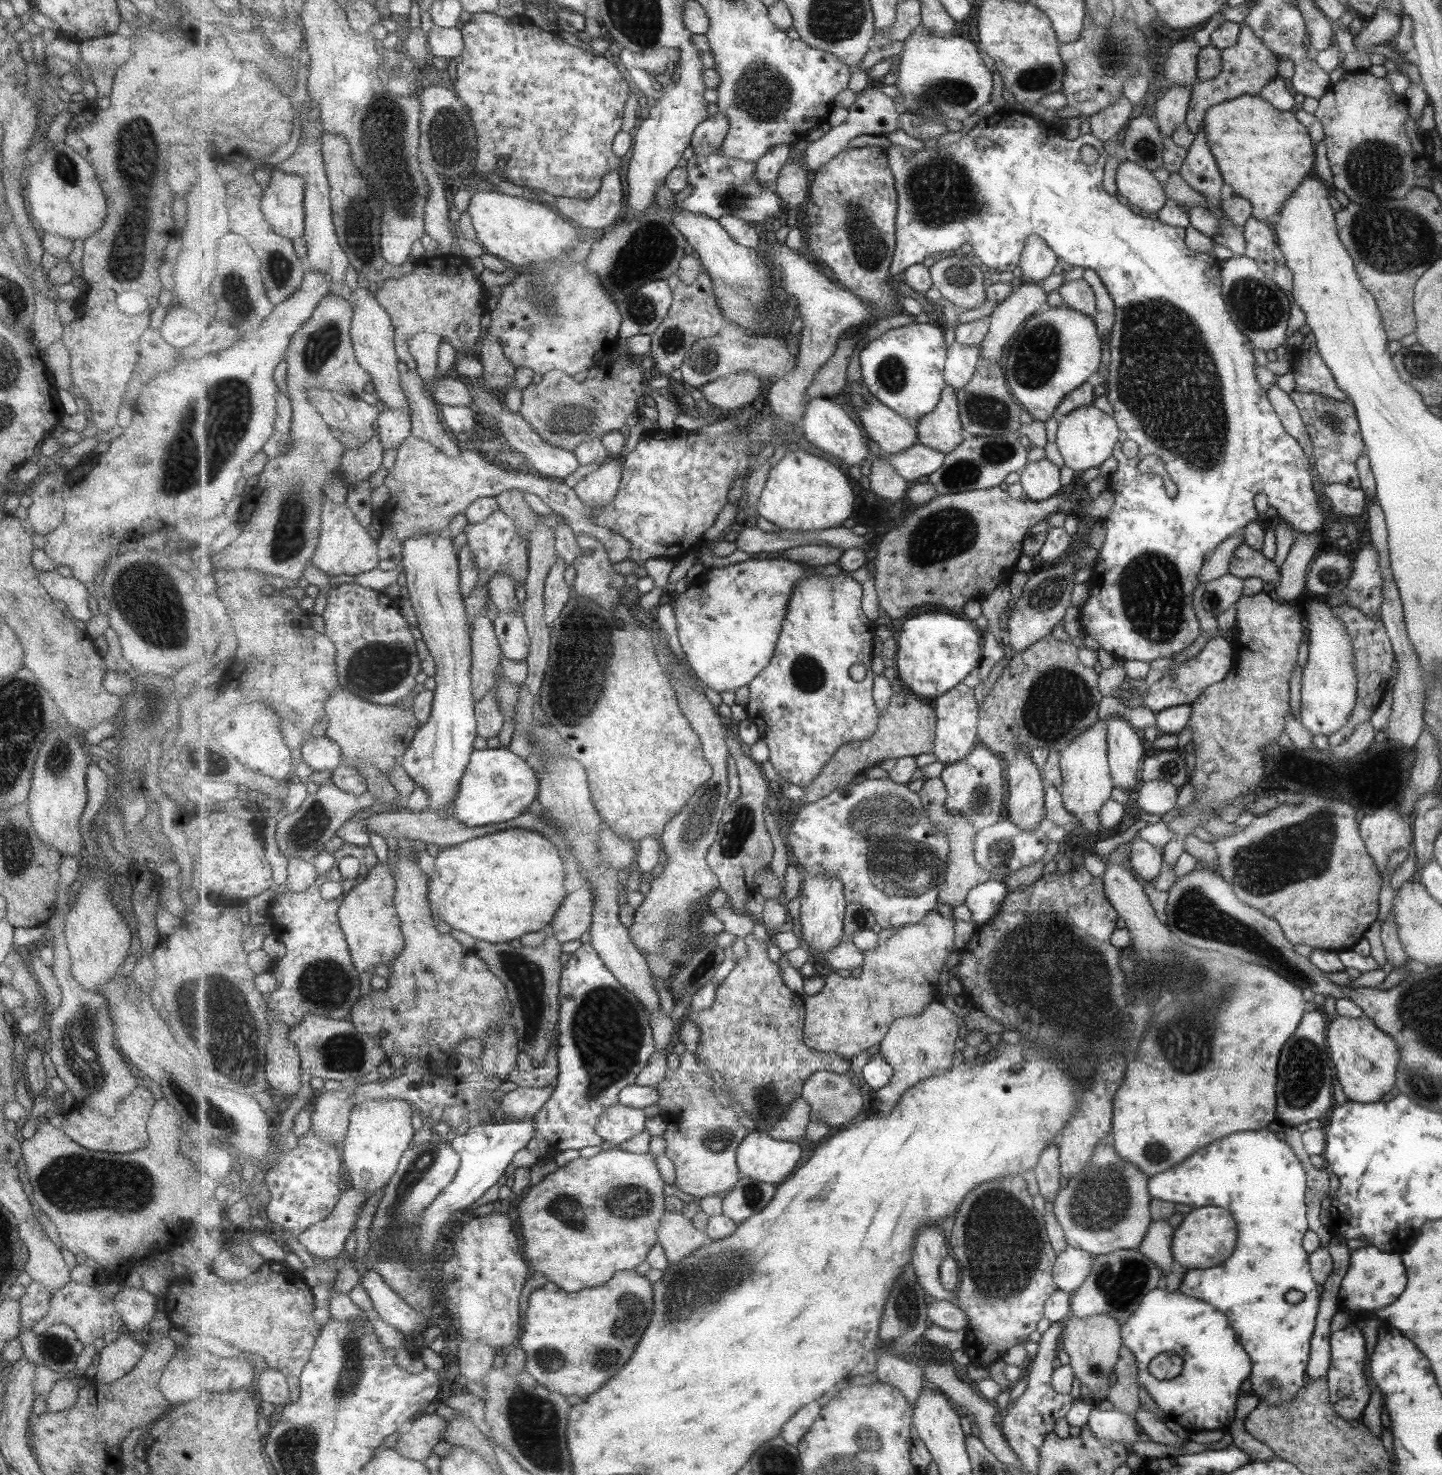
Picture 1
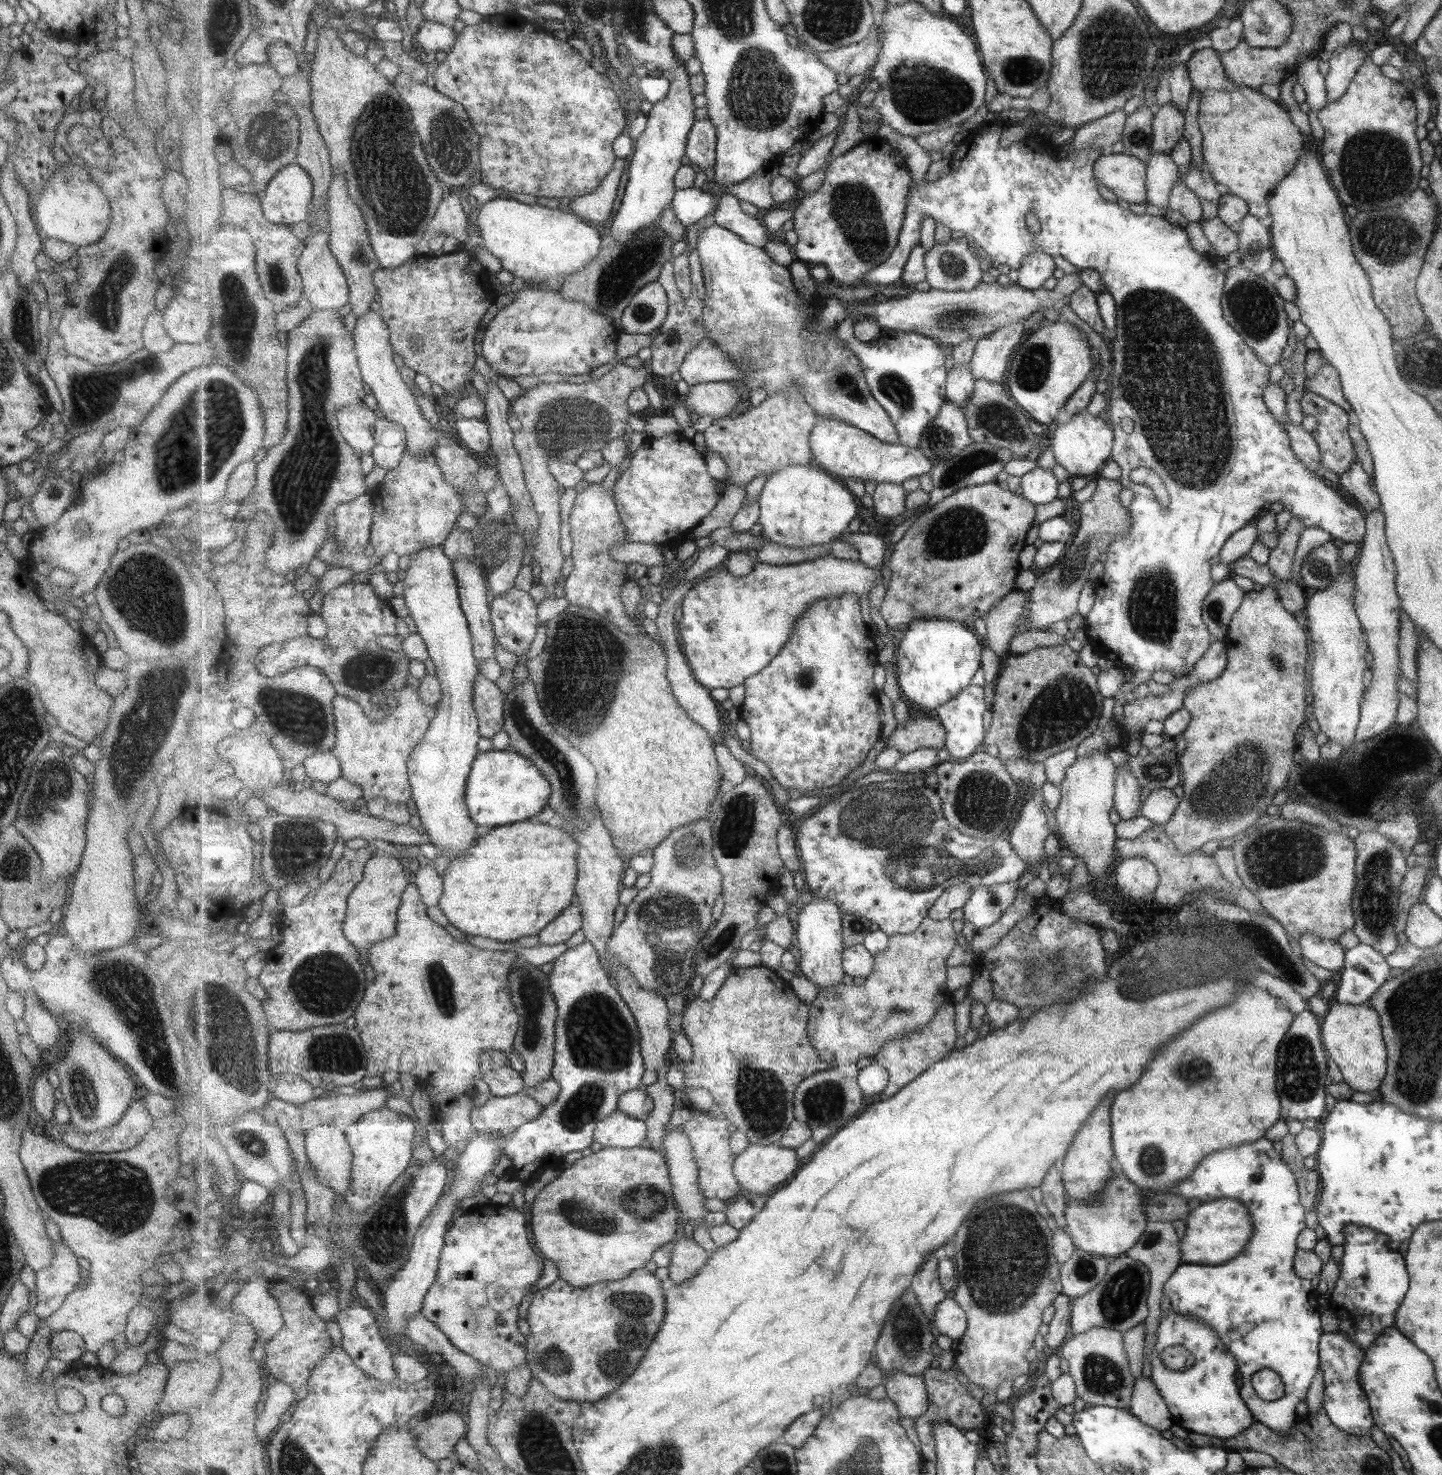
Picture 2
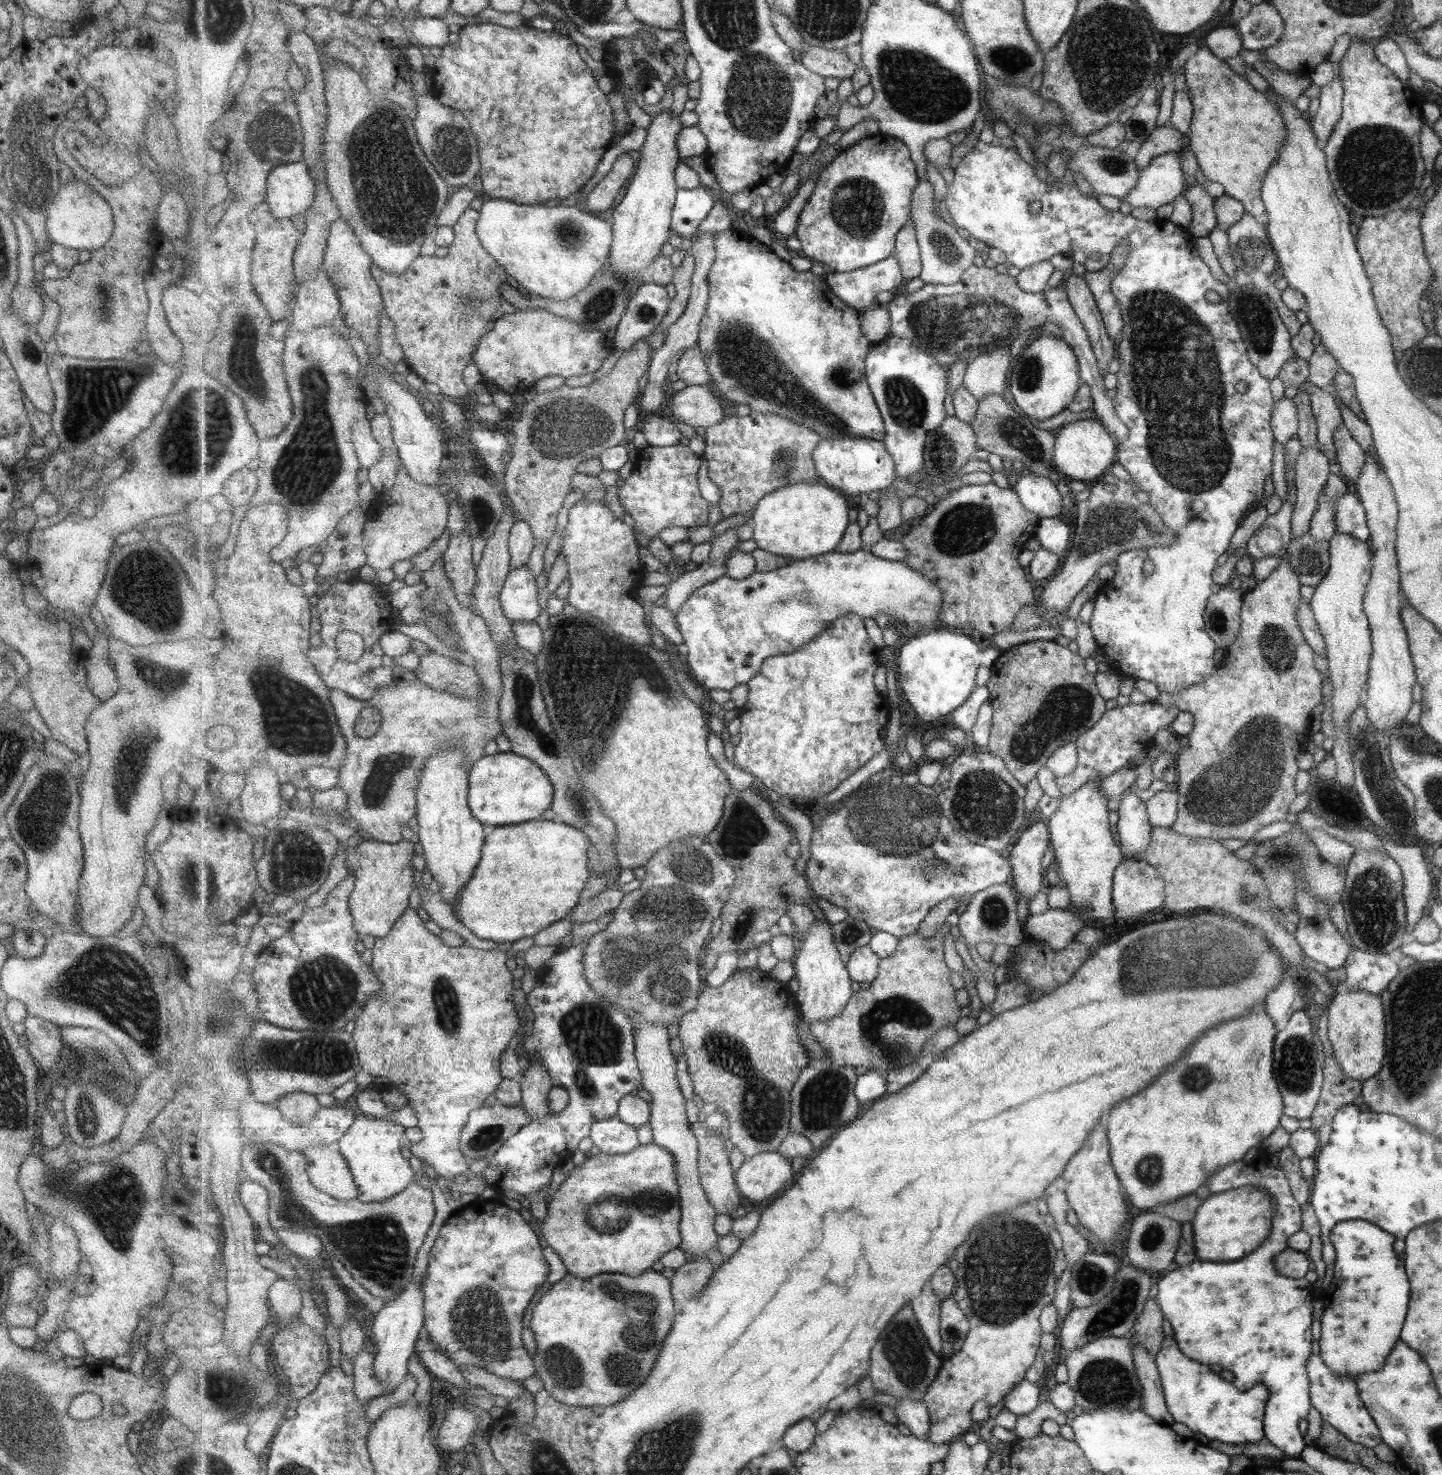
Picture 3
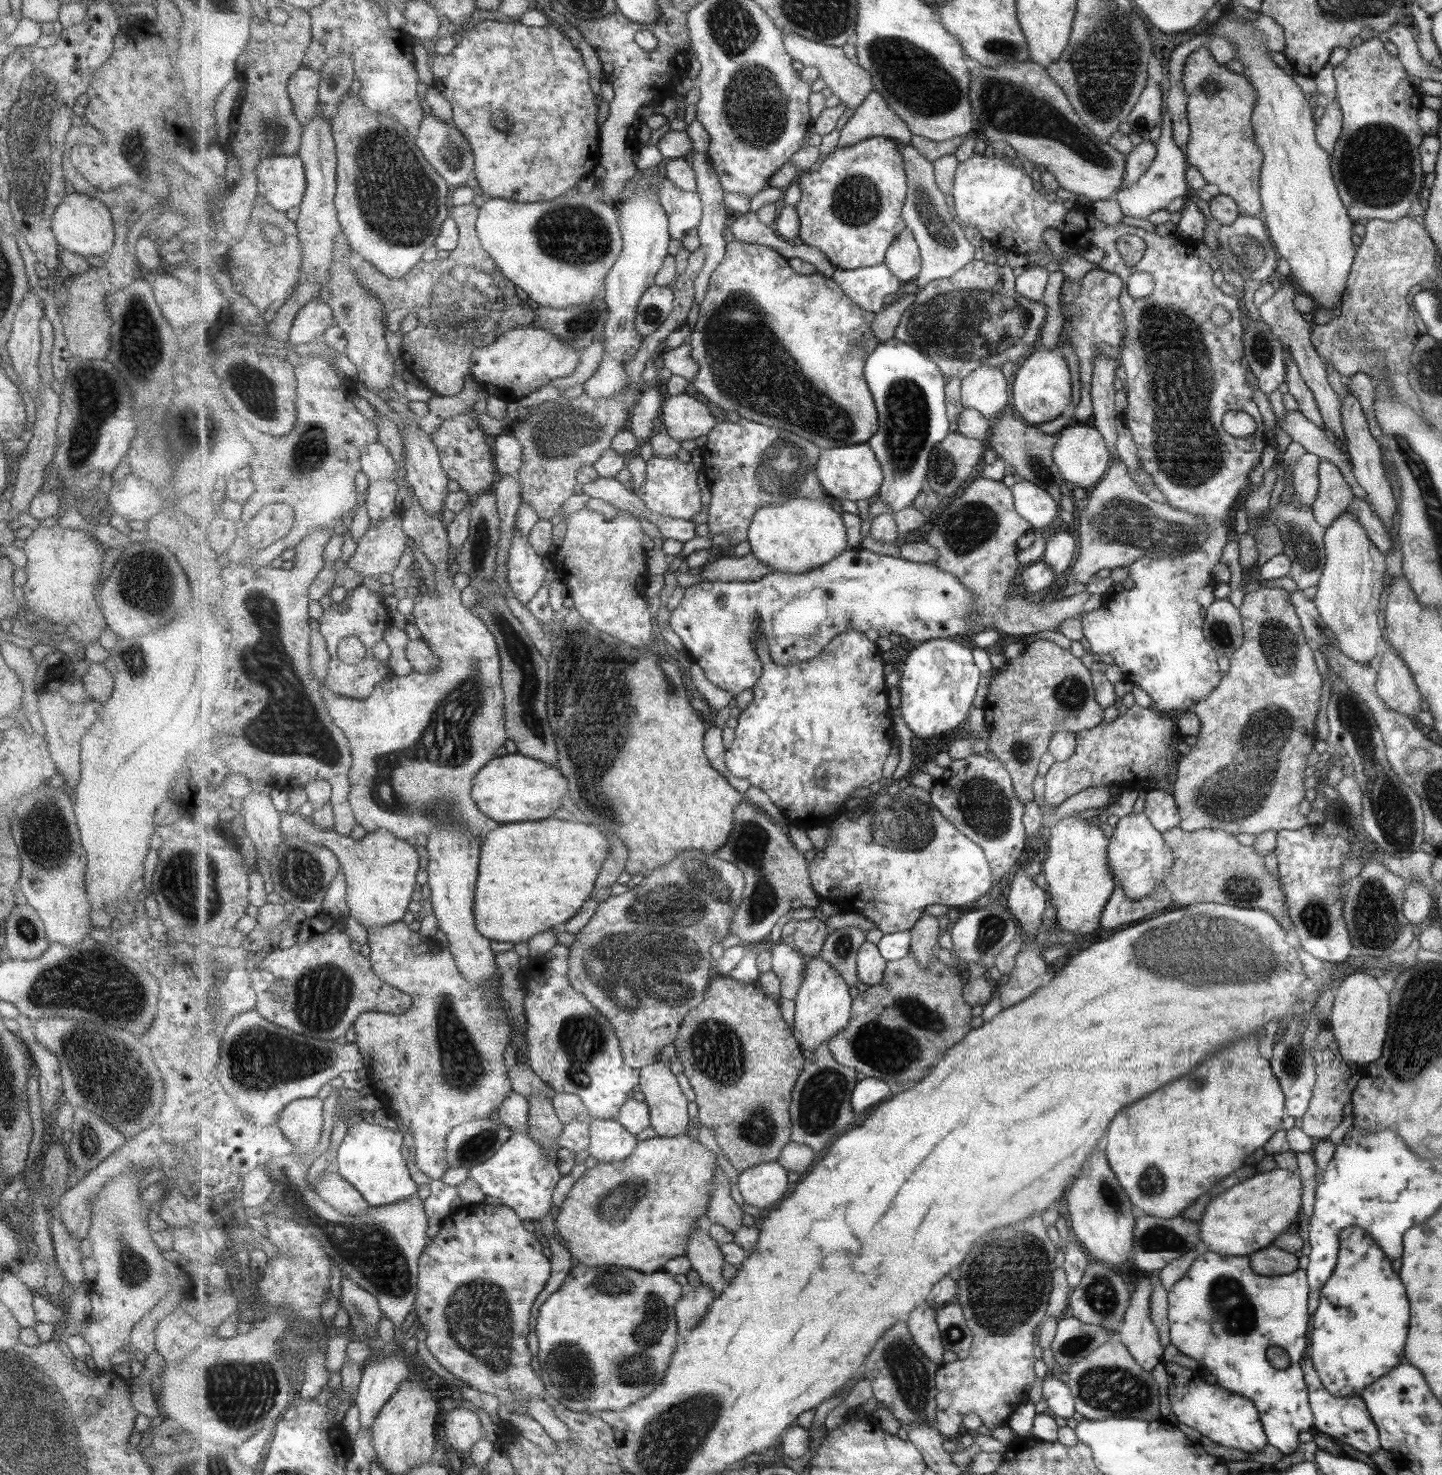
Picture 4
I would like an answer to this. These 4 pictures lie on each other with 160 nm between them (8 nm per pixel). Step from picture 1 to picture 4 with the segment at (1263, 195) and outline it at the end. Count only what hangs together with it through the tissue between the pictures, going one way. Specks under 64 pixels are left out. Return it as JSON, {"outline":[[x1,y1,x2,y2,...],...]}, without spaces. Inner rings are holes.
{"outline":[[1205,47,1188,55,1180,79,1187,96,1188,142,1183,152,1186,163,1196,168,1207,183,1215,185,1218,194,1231,197,1239,215,1255,217,1263,207,1259,204,1260,186,1257,186,1263,160,1251,134,1253,87,1243,75,1219,66]]}

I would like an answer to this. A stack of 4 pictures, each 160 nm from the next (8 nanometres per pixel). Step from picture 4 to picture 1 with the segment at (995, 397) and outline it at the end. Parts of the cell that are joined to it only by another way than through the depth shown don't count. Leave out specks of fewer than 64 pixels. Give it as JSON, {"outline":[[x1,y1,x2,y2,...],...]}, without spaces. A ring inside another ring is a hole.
{"outline":[[1041,282,1013,284,1010,294,989,315,990,331,980,344,982,358,997,363,1001,360,1001,348,1017,332,1021,322,1046,302,1040,286]]}

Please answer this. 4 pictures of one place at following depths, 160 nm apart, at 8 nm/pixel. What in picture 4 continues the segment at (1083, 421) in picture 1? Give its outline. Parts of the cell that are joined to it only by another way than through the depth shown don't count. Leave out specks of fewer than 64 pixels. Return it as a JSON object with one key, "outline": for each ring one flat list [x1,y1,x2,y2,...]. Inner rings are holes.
{"outline":[[1088,424,1074,427,1065,426,1057,434,1055,448,1052,449,1052,461,1060,471,1061,479,1069,486,1087,489,1097,485,1103,474,1106,474,1109,462,1109,453,1105,448,1104,439,1098,430]]}

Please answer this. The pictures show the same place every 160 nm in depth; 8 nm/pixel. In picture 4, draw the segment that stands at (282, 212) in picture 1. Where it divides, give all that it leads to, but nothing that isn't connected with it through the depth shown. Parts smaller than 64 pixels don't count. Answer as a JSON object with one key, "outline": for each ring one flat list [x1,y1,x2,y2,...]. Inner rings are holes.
{"outline":[[273,155,259,161,256,168,258,189,277,210,302,205,308,180,299,155]]}

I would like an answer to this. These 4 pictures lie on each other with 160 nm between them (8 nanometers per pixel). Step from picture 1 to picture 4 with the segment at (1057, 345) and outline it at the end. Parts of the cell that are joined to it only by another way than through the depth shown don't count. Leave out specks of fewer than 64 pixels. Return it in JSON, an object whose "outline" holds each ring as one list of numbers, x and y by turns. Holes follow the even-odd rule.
{"outline":[[1041,348,1029,355,1025,362,1017,365,1012,381,1012,409,1030,425,1039,425,1057,418,1069,404,1069,370,1053,350]]}

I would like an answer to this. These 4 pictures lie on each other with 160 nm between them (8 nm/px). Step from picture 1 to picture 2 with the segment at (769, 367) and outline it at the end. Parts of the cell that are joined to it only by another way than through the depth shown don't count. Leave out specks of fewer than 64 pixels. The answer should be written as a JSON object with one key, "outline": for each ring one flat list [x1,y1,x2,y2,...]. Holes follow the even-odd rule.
{"outline":[[707,336,687,355,680,368,681,378,690,387,713,381,741,380,743,373,744,370]]}

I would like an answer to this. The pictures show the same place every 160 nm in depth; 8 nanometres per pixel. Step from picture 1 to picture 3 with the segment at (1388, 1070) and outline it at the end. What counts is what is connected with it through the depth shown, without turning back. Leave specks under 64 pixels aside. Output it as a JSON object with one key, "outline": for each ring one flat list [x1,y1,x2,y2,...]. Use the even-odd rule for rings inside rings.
{"outline":[[1339,990,1331,999,1327,1013,1327,1036,1340,1069,1349,1078,1367,1080,1381,1068,1385,1022,1383,1000,1380,995,1364,990]]}

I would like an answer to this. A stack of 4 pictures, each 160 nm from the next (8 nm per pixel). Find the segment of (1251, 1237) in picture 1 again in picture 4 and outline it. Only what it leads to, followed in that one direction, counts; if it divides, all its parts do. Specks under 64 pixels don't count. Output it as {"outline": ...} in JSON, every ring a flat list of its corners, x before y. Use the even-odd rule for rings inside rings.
{"outline":[[1209,1251,1198,1254,1185,1276,1167,1290,1170,1343,1181,1354,1195,1360,1200,1371,1213,1374,1221,1388,1248,1398,1254,1404,1268,1445,1279,1450,1285,1459,1295,1456,1299,1434,1311,1431,1314,1426,1312,1409,1308,1405,1308,1385,1300,1366,1307,1346,1307,1296,1309,1290,1304,1269,1297,1268,1279,1276,1263,1276,1252,1271,1247,1255,1221,1256],[1270,1347,1282,1348,1288,1354,1290,1363,1285,1370,1277,1370,1268,1361]]}

